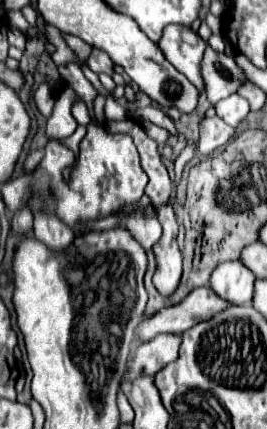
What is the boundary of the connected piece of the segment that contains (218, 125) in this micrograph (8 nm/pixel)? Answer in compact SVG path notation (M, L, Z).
M205 117L201 121L201 137L199 137L199 153L201 155L211 155L217 149L225 147L227 141L235 135L235 129L229 127L223 119L219 117Z

